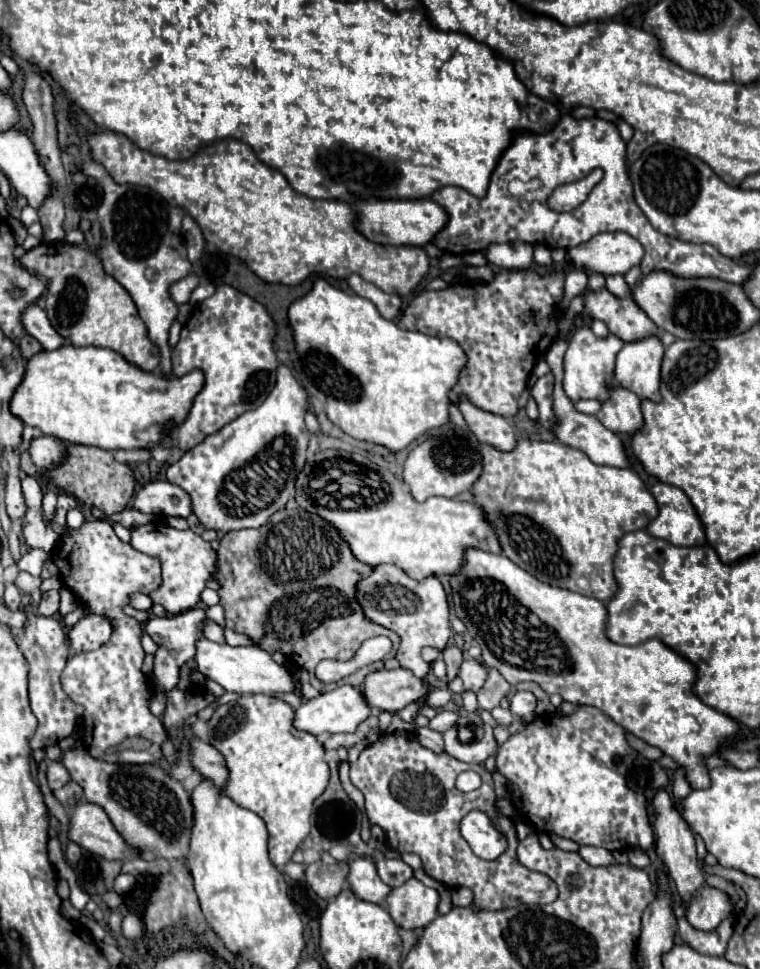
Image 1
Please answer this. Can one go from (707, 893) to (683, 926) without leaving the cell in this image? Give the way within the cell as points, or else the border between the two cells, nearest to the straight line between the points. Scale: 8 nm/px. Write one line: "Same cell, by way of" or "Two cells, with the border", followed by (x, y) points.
Two cells, with the border (684, 917), (690, 923), (690, 926), (693, 926), (696, 930), (709, 932), (716, 930), (720, 922), (733, 916)

